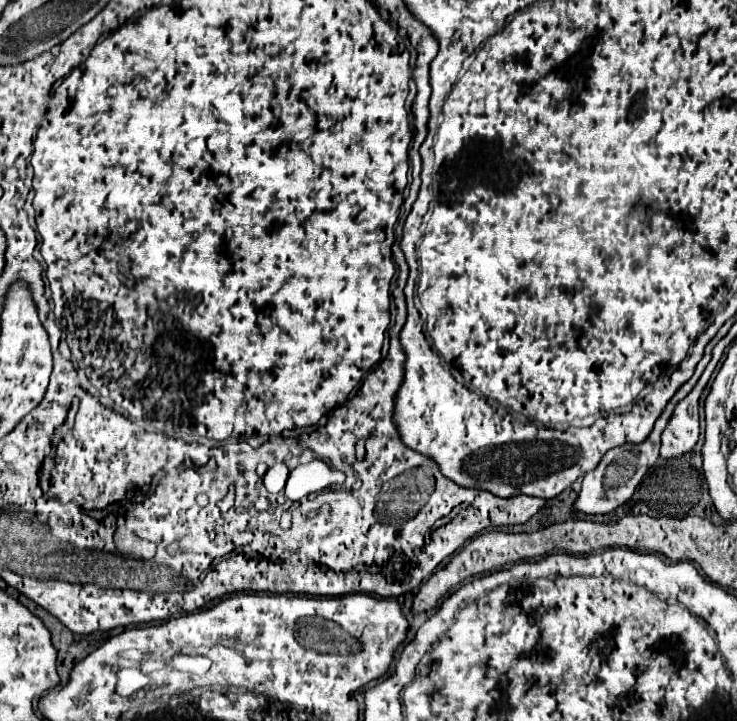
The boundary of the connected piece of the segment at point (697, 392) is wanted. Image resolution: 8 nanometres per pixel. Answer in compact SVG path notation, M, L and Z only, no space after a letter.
M704 369L702 377L698 379L698 383L690 391L690 395L676 405L676 409L662 433L660 457L664 457L664 459L680 457L696 445L698 433L700 433L698 431L698 399L700 399L702 389L706 387L712 373L714 371Z

